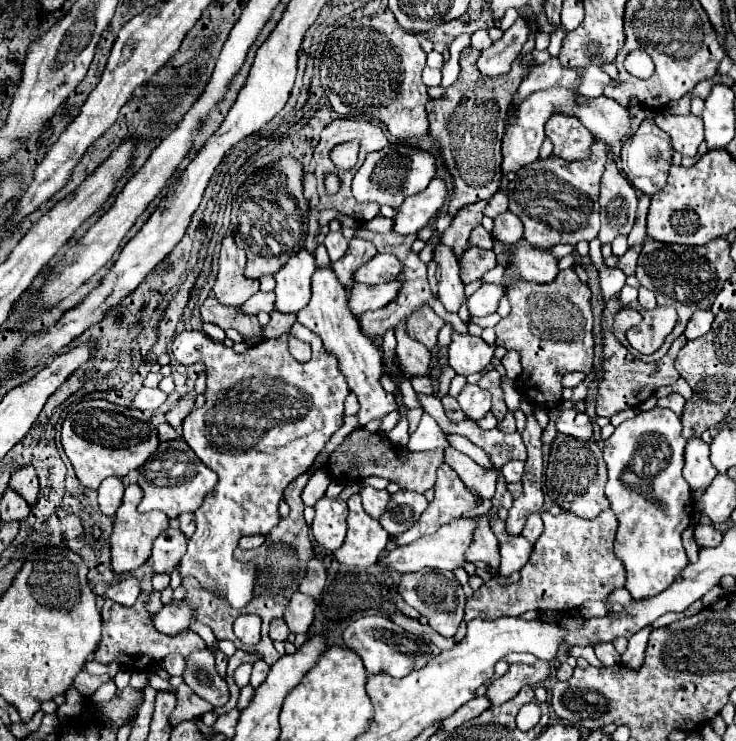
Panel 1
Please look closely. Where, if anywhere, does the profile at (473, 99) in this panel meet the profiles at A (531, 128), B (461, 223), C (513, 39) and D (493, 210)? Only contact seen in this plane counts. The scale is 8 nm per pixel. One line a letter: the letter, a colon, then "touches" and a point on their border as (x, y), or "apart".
A: touches (501, 141)
B: touches (472, 203)
C: touches (493, 75)
D: touches (494, 193)

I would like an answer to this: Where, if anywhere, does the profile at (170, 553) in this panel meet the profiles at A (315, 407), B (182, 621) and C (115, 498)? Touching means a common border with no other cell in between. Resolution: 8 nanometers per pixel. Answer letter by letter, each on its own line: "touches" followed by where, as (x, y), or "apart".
A: touches (184, 553)
B: apart
C: apart

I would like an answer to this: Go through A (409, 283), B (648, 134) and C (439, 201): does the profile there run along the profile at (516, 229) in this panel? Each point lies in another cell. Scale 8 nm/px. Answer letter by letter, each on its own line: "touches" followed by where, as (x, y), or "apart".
A: apart
B: apart
C: apart

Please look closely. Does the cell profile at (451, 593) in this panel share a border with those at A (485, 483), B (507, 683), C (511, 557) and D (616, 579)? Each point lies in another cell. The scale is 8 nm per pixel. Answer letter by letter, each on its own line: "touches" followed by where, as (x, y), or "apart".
A: apart
B: apart
C: apart
D: touches (463, 609)

